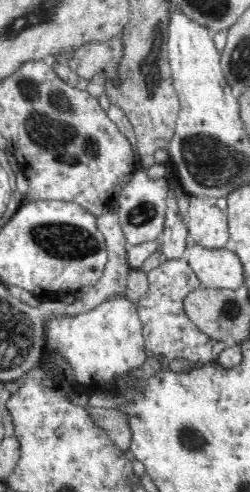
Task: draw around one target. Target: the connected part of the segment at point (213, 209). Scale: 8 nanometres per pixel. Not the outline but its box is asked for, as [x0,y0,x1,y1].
[188,196,229,248]

